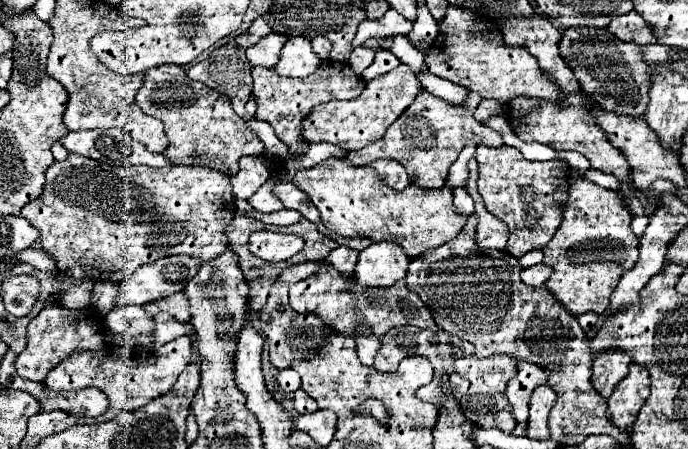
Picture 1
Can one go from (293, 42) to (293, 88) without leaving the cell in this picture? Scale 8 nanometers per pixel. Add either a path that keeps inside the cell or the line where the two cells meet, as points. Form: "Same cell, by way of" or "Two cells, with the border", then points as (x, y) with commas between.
Two cells, with the border (273, 68), (274, 71), (277, 71), (281, 76), (284, 77), (306, 78), (308, 77), (308, 75), (317, 72), (318, 67), (321, 66), (322, 61)

